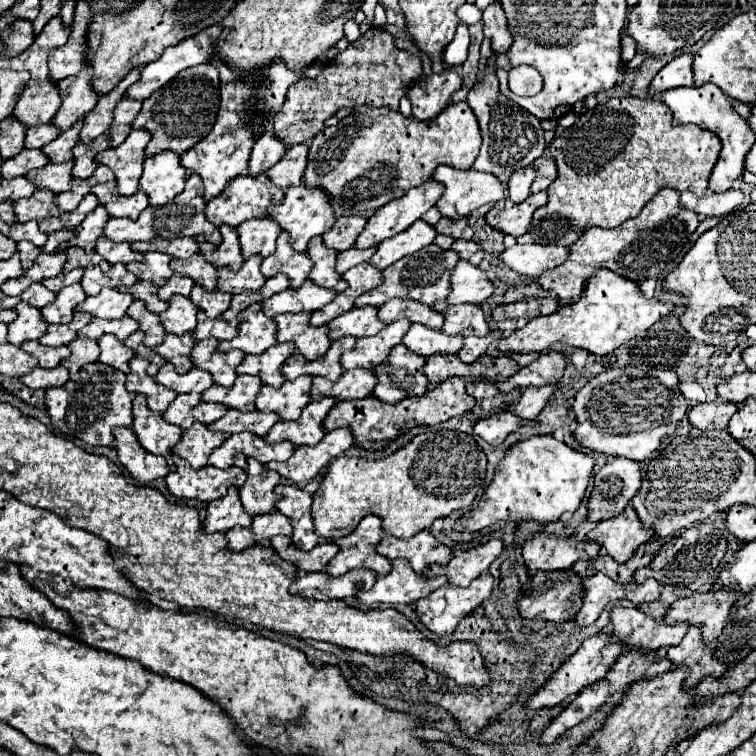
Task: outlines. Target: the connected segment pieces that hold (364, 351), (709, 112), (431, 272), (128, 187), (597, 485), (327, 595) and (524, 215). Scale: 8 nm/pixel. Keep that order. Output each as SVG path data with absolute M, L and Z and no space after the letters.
M400 319L400 321L394 321L394 323L386 325L374 337L358 339L356 345L342 355L342 359L340 359L342 367L344 369L356 369L356 367L374 369L374 367L378 367L388 357L390 349L394 345L402 343L410 325L412 325L410 319Z
M704 83L702 87L676 87L660 93L660 99L670 107L674 115L674 125L682 123L696 123L702 129L708 129L716 133L722 141L722 153L718 157L718 163L712 171L710 177L710 191L722 193L734 185L736 179L742 177L744 171L744 157L750 151L750 145L754 143L754 133L746 125L746 119L742 119L734 109L730 99L714 85L714 83Z
M428 245L426 249L420 249L418 253L412 253L410 257L402 257L400 261L396 261L394 265L390 265L384 273L384 283L378 285L376 289L372 289L370 293L364 293L358 297L356 307L364 307L364 305L374 305L380 307L384 305L388 299L392 297L408 297L408 299L416 299L422 301L426 305L434 305L436 299L448 297L450 295L450 275L456 267L456 263L460 261L460 255L452 249L440 249L438 245Z
M134 129L120 147L108 147L106 151L96 155L96 161L108 165L118 183L118 193L132 195L138 191L138 179L142 175L142 163L146 159L144 149L150 141L150 133L146 129Z
M610 457L608 463L594 475L588 517L602 521L616 517L632 501L640 489L640 467L626 457Z
M352 569L340 577L330 573L304 573L292 585L292 593L300 593L312 599L346 599L360 591L368 591L376 581L376 573L370 569Z
M540 191L530 195L528 199L524 199L522 203L516 203L512 207L504 207L498 209L496 205L486 213L486 221L494 227L500 229L508 235L524 235L530 229L530 221L532 221L532 213L538 207L544 207L548 203L548 193Z

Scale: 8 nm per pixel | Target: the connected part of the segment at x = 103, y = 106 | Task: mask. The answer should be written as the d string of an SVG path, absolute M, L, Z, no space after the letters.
M134 67L110 93L104 93L100 95L100 101L98 105L84 117L84 129L82 129L82 137L80 141L82 143L88 143L92 139L96 139L98 135L106 133L108 127L112 125L112 119L114 119L114 109L116 105L120 103L120 99L124 97L126 89L138 81L138 75L140 75L142 67Z

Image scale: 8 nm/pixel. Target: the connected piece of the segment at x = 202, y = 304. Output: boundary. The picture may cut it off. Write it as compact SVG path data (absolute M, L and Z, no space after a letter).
M194 285L194 291L192 291L190 299L208 317L220 317L230 307L232 293L226 293L226 291L206 291L202 285Z

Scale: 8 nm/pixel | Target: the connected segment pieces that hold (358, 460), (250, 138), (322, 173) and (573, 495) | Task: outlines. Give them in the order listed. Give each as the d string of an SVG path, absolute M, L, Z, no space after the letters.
M426 431L412 437L404 447L394 451L384 459L362 459L362 457L344 457L340 455L328 467L328 473L320 485L320 489L312 495L312 517L316 533L324 539L340 539L352 533L364 515L374 513L382 519L382 527L386 533L408 539L418 531L428 529L438 517L446 517L456 509L470 507L476 499L478 489L486 477L486 453L474 441L472 435L458 431Z
M216 61L214 65L220 73L220 95L222 95L216 123L212 131L202 141L198 141L198 145L182 153L182 165L202 177L206 201L222 193L222 189L228 185L230 179L248 173L250 151L256 141L256 133L252 129L254 123L258 119L272 121L278 109L282 107L282 103L286 101L286 93L290 85L302 79L302 75L290 69L284 61L272 61L270 65L264 65L262 69L250 69L250 71L240 71L240 73L224 61Z
M466 101L448 105L442 113L438 113L432 121L418 121L414 117L406 117L400 111L392 111L388 107L370 107L370 105L356 105L348 117L344 117L338 125L322 129L314 135L310 143L308 167L304 173L306 185L322 185L330 195L332 201L346 209L346 213L358 213L370 217L376 209L386 205L388 201L402 197L408 189L422 185L434 173L434 169L442 163L454 165L458 169L468 169L478 157L480 151L480 129L474 111Z
M534 435L514 443L506 457L498 463L492 483L486 487L476 509L464 513L456 521L456 531L480 531L496 521L534 519L538 523L554 521L562 513L574 513L586 493L596 459L584 451L576 451L554 435Z

